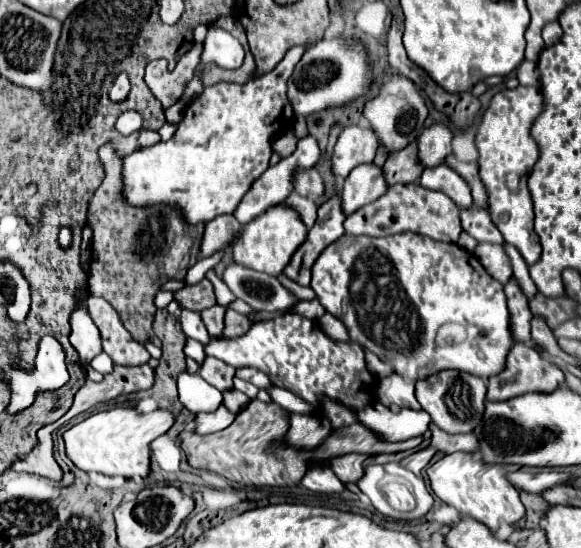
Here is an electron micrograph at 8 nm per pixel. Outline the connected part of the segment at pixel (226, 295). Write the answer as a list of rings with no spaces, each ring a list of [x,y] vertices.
[[[210,271],[206,277],[212,281],[212,285],[214,285],[214,289],[216,289],[216,299],[218,299],[218,303],[220,303],[222,307],[228,307],[228,305],[236,299],[236,297],[232,295],[232,291],[228,289],[228,285],[226,285],[222,279],[218,279],[214,271]]]

